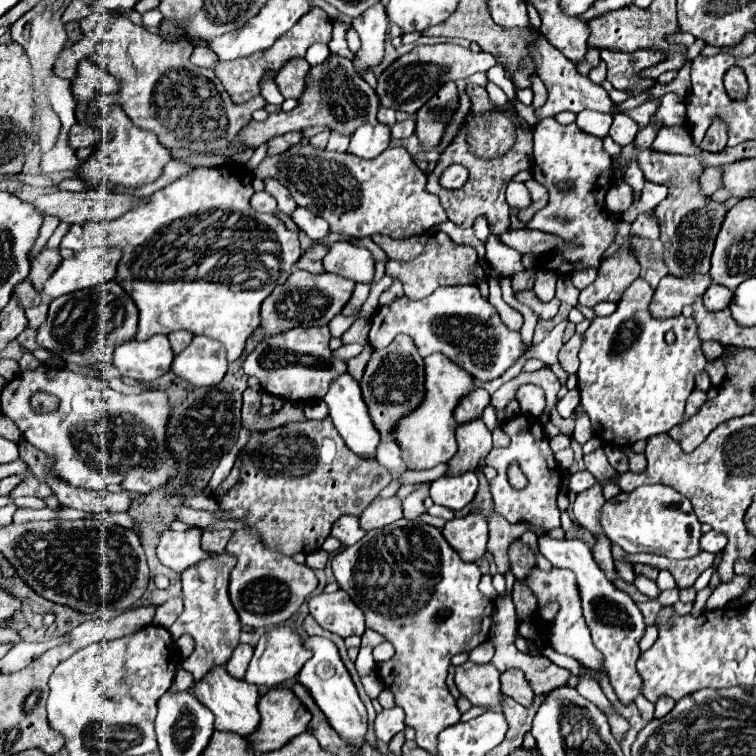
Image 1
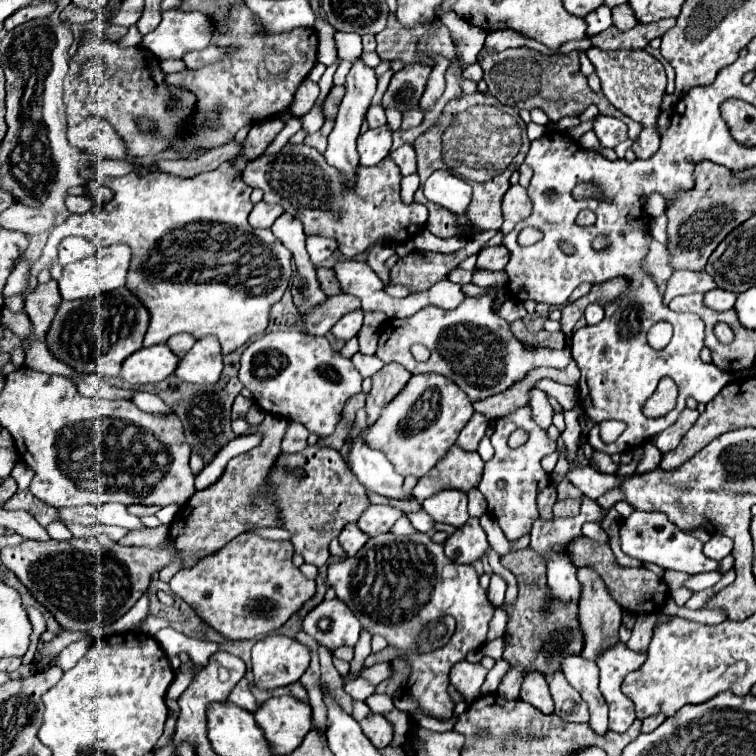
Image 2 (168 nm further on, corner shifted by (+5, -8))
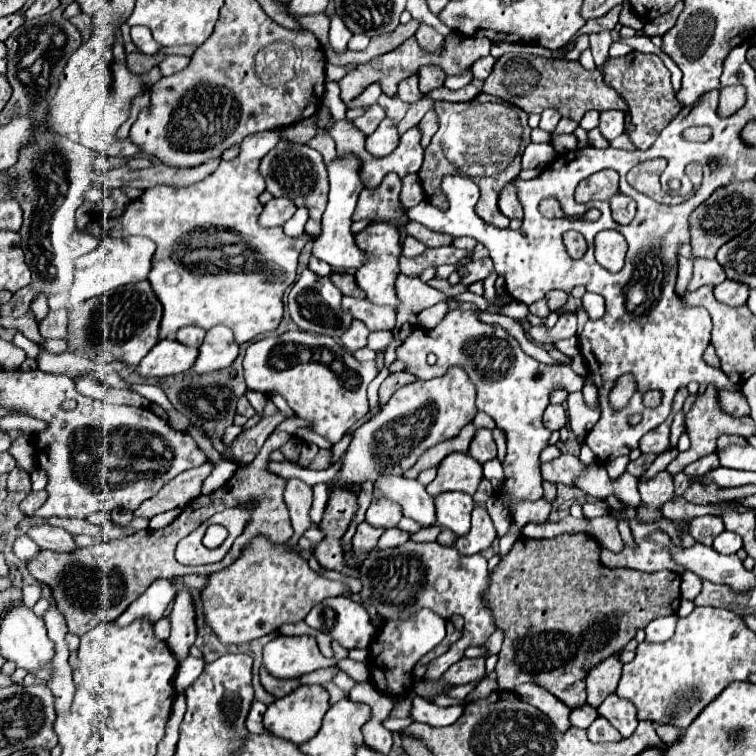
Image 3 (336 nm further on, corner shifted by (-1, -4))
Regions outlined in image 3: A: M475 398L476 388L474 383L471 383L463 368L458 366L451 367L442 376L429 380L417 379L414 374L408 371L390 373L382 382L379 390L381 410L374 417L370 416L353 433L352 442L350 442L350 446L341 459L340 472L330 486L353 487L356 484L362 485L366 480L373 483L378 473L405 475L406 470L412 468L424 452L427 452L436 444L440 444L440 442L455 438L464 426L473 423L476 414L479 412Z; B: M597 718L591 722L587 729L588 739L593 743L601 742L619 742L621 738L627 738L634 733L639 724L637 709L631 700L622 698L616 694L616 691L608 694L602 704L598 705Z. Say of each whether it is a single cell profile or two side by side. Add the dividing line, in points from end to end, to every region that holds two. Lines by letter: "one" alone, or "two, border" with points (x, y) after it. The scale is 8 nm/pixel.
A: two, border (417, 379), (402, 385), (383, 406)
B: two, border (598, 715), (601, 715), (623, 737)

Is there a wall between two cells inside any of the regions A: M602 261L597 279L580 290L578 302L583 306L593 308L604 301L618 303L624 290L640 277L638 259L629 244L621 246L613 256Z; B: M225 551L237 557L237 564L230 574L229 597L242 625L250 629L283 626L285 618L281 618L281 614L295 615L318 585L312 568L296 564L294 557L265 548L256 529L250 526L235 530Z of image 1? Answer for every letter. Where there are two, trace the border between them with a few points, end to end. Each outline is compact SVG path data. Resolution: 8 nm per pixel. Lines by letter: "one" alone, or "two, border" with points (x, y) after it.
A: one
B: one

